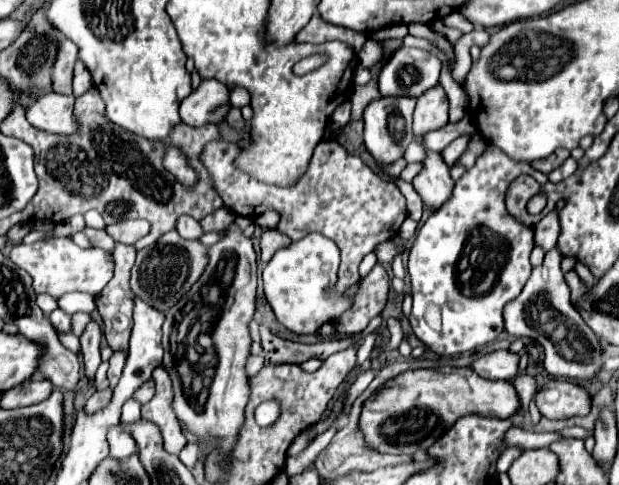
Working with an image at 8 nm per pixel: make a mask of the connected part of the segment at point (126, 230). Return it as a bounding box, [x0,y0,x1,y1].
[105,221,145,245]

